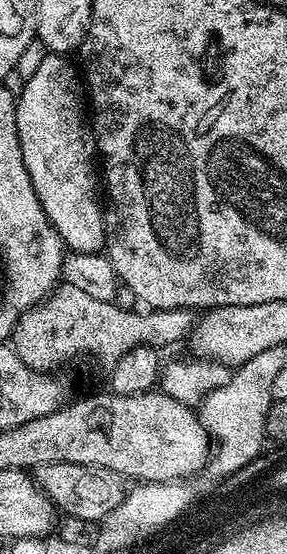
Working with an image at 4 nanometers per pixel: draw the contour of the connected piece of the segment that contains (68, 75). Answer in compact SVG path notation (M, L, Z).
M45 53L38 61L37 68L29 75L25 88L17 95L17 132L19 145L23 153L23 165L27 165L27 173L31 177L31 185L39 197L45 210L49 224L61 236L62 244L70 252L100 252L107 243L105 226L106 208L103 199L97 196L99 191L99 147L95 136L87 122L87 111L81 108L83 95L77 92L79 87L79 71L72 58L61 53Z

